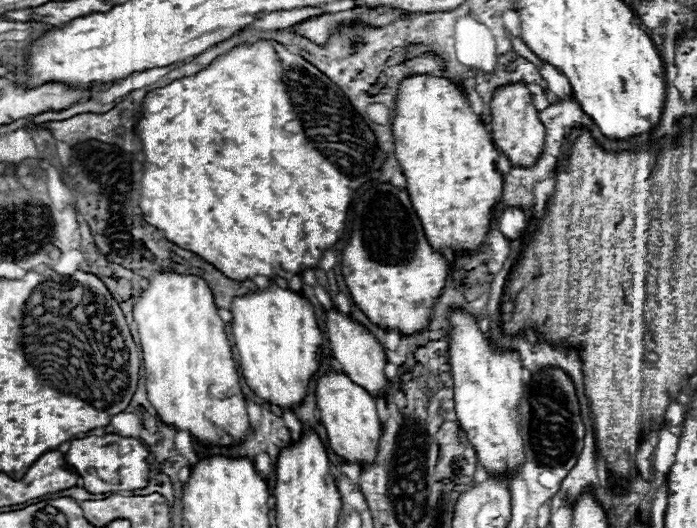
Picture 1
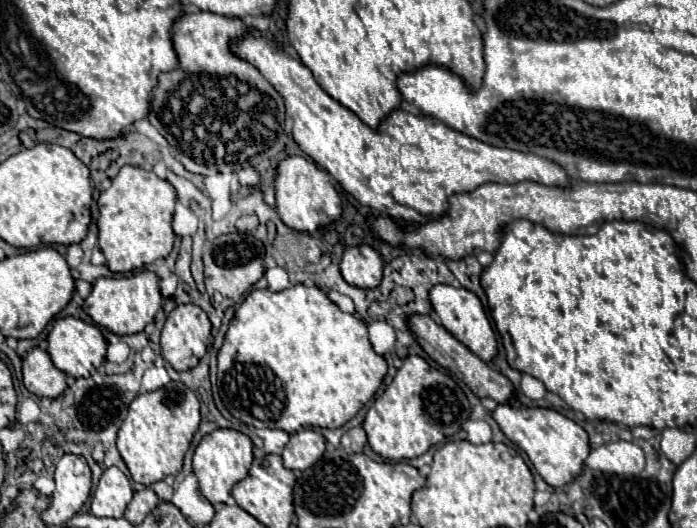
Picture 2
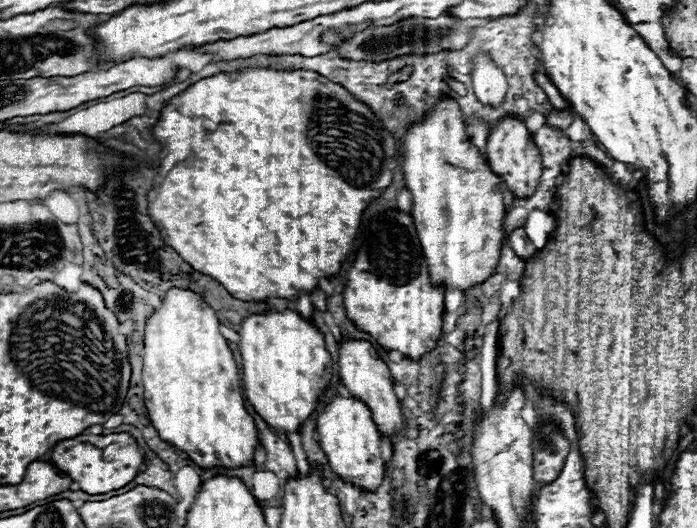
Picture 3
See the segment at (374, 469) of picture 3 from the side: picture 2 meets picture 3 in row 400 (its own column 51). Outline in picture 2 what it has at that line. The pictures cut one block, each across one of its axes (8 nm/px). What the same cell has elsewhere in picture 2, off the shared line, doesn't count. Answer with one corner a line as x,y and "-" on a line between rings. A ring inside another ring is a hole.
60,318
54,322
48,338
48,354
50,354
50,360
52,364
62,370
64,374
68,376
74,376
74,378
90,378
96,368
104,362
106,358
106,342
102,338
102,332
92,326
92,324
86,324
82,320
76,320
76,318

